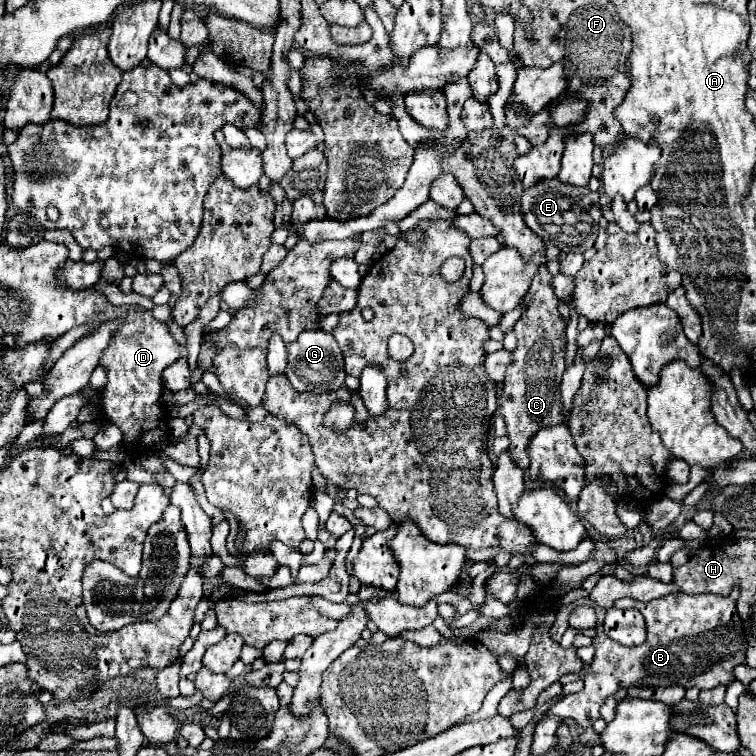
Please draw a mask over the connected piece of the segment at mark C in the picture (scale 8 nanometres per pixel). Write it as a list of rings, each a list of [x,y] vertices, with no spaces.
[[[540,268],[538,276],[532,280],[532,286],[524,298],[526,310],[524,316],[516,322],[514,332],[518,338],[518,348],[512,352],[514,362],[506,370],[506,380],[500,396],[500,412],[504,416],[510,448],[508,452],[520,464],[520,468],[528,468],[528,440],[546,426],[556,426],[562,422],[562,402],[560,402],[560,380],[566,370],[564,354],[566,348],[560,340],[564,332],[564,320],[558,314],[558,300],[550,288],[552,274],[548,268]]]

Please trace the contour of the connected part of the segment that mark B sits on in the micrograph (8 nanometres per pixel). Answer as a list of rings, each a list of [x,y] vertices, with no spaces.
[[[676,592],[652,602],[638,602],[632,598],[616,600],[614,606],[636,608],[646,620],[646,642],[636,648],[622,646],[604,634],[602,620],[606,610],[596,606],[598,636],[592,642],[596,654],[594,662],[584,672],[584,688],[578,694],[564,696],[564,700],[554,704],[548,714],[556,714],[560,718],[574,718],[582,728],[590,728],[594,720],[600,718],[598,710],[604,700],[618,688],[680,684],[684,688],[696,686],[704,690],[718,684],[728,686],[730,682],[734,682],[732,668],[744,662],[746,652],[746,642],[738,634],[734,622],[740,618],[736,612],[736,596],[738,594],[734,592],[728,598],[714,594],[688,596]]]

